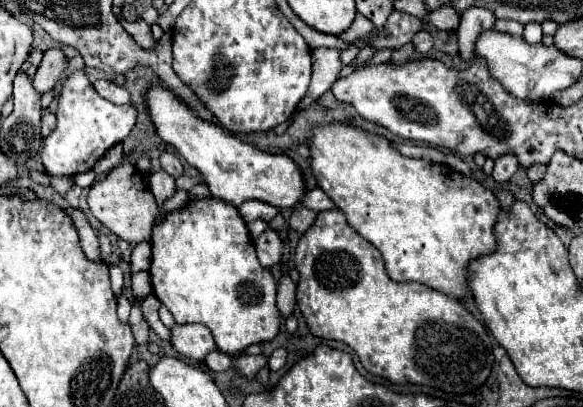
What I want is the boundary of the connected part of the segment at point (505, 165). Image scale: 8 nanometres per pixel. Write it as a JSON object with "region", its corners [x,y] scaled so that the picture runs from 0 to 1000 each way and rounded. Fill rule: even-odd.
{"region":[[[866,376],[849,391],[849,415],[846,415],[846,440],[849,445],[870,445],[877,430],[890,415],[890,396],[880,376]]]}

